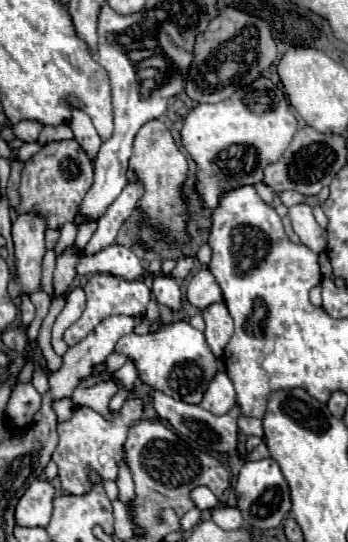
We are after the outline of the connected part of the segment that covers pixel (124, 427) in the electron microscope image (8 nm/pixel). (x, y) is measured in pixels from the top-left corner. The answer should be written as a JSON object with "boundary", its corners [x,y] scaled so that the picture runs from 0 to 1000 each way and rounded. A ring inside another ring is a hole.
{"boundary":[[[365,736],[365,744],[348,751],[336,766],[325,766],[319,777],[302,777],[284,762],[273,762],[256,751],[216,751],[210,769],[187,780],[164,784],[170,799],[170,821],[152,836],[152,851],[170,862],[175,899],[204,913],[250,913],[267,887],[261,869],[273,869],[290,887],[336,884],[336,854],[353,843],[353,817],[371,788],[405,773],[411,762],[411,740],[405,736]]]}

